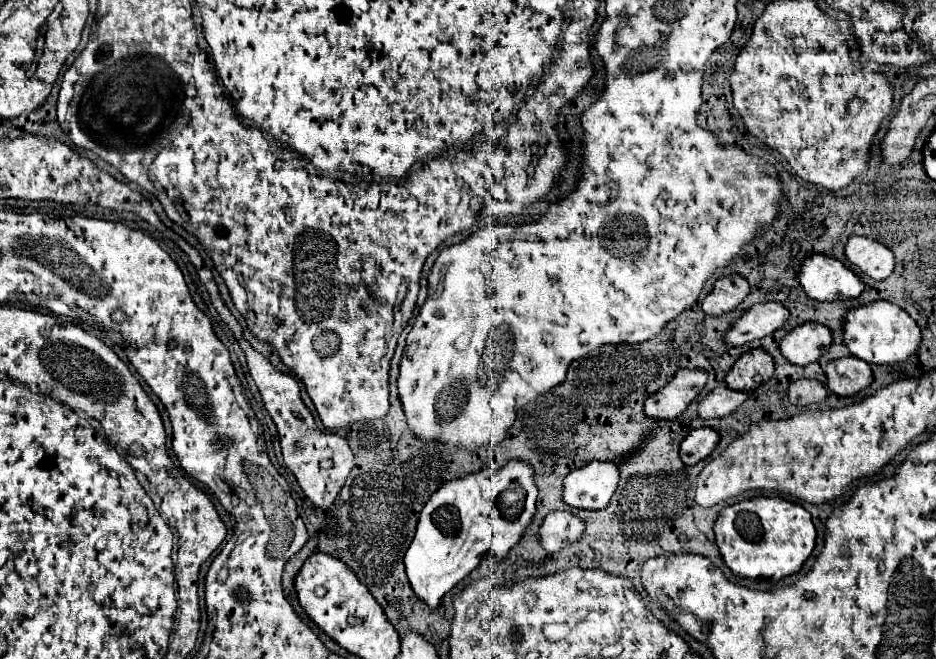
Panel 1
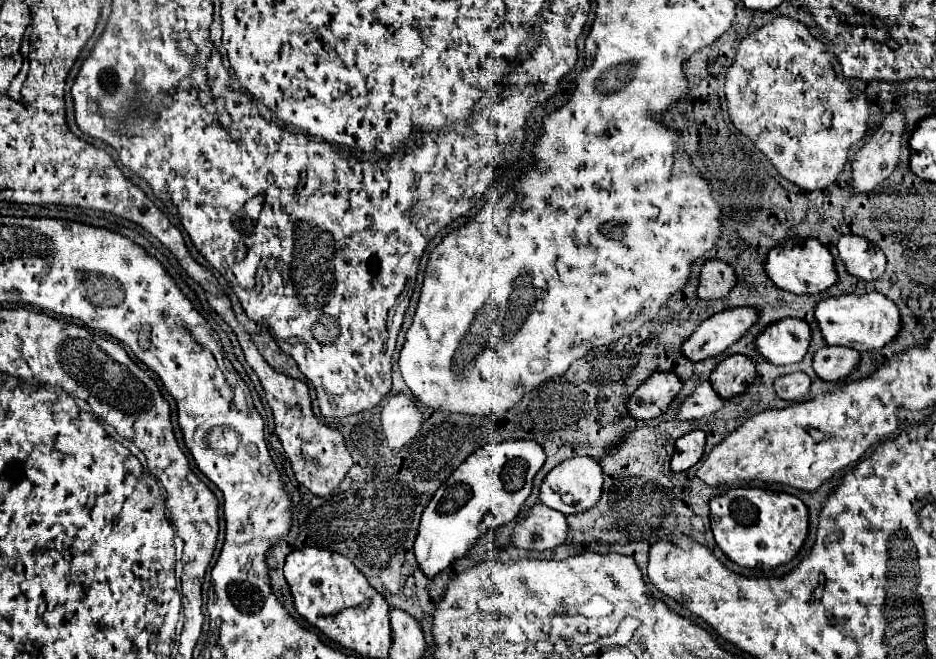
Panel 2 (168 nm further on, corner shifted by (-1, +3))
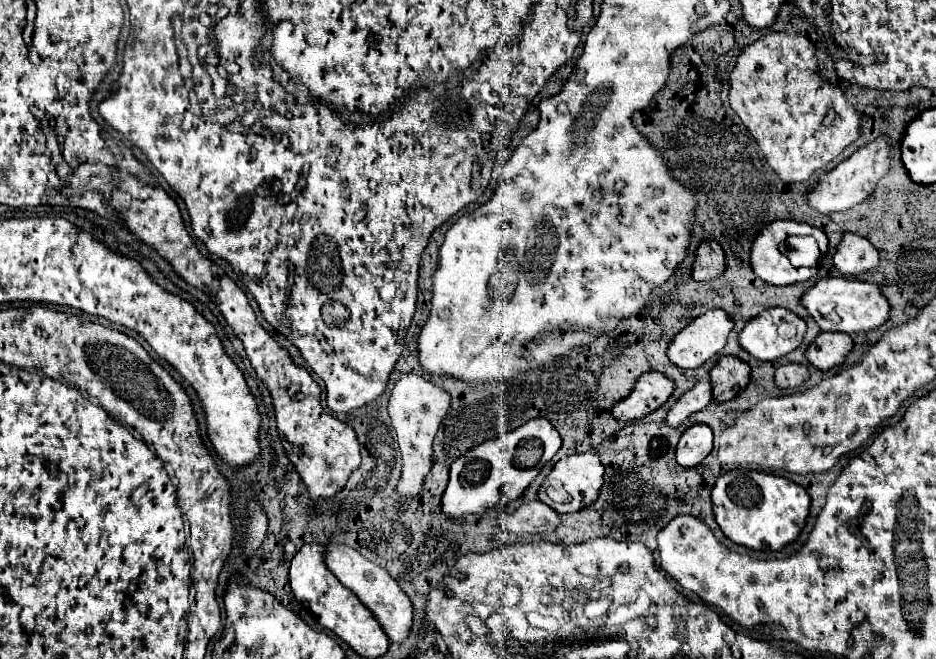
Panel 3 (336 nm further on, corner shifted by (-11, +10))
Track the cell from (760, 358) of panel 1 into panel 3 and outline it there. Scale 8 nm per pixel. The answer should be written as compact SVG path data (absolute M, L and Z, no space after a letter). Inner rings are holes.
M721 356L711 370L713 400L727 402L733 400L747 384L751 376L751 366L737 356Z

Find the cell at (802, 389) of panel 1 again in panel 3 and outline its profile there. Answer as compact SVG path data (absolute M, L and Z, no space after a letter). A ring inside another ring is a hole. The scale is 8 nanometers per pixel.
M783 364L775 370L775 384L779 388L797 388L809 380L809 368L805 364Z

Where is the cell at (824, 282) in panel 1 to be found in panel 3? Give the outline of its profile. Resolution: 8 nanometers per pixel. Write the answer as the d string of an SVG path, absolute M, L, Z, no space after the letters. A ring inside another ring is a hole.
M777 220L777 222L771 222L767 224L761 234L757 236L753 248L751 248L751 266L755 270L755 274L765 280L767 284L775 284L775 286L787 286L787 284L799 284L799 282L807 282L809 278L815 278L817 276L817 268L795 268L791 266L787 254L783 254L779 250L779 244L785 242L789 236L807 236L811 234L817 242L819 242L819 250L821 254L825 256L827 254L827 248L829 248L829 240L827 240L827 234L815 226L809 226L809 224L797 224L793 220Z

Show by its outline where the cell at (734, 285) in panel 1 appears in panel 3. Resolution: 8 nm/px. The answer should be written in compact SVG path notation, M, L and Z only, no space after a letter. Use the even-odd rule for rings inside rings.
M703 242L697 248L697 258L693 264L693 280L713 280L725 272L725 252L717 242Z

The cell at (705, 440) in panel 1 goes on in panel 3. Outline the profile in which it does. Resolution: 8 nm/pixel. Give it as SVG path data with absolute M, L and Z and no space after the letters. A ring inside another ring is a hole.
M693 424L687 428L677 444L677 462L681 466L701 464L713 446L713 432L705 424Z

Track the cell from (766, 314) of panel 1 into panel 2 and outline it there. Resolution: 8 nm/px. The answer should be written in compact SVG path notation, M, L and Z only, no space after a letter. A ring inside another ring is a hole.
M751 307L727 309L705 319L691 335L683 341L681 353L689 361L703 361L719 357L729 345L739 341L757 321L757 311Z

